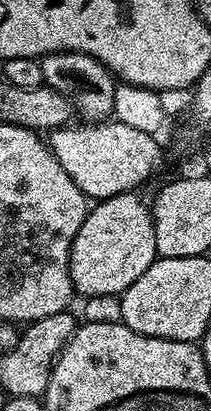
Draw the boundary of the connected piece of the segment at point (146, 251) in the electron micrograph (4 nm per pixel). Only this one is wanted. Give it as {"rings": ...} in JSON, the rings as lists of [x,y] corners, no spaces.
{"rings":[[[136,191],[115,194],[106,200],[96,201],[86,211],[83,226],[79,226],[79,234],[75,234],[73,239],[69,259],[73,291],[78,297],[120,296],[137,281],[139,274],[147,271],[153,265],[154,260],[158,259],[153,214],[150,205],[146,201],[144,204],[137,195]]]}

